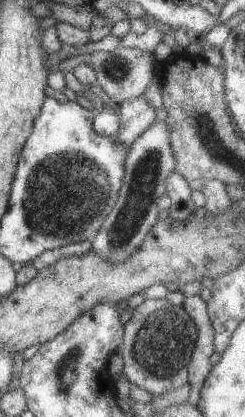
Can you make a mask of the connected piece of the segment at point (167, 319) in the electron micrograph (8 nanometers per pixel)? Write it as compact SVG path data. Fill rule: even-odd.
M164 298L145 299L132 310L129 320L124 324L120 346L117 348L122 356L122 374L125 375L126 381L146 390L154 397L167 390L185 387L188 377L186 366L192 355L197 334L195 323L180 306L169 304Z

